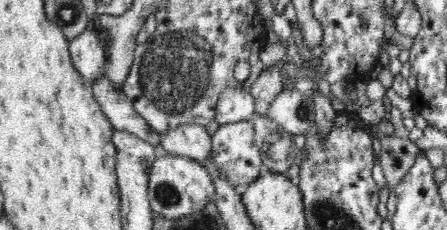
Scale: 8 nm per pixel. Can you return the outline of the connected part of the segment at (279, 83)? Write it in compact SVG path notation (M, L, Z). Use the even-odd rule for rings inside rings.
M263 66L258 79L250 87L255 98L255 113L267 116L268 109L273 100L283 92L283 77L280 69L274 66Z

